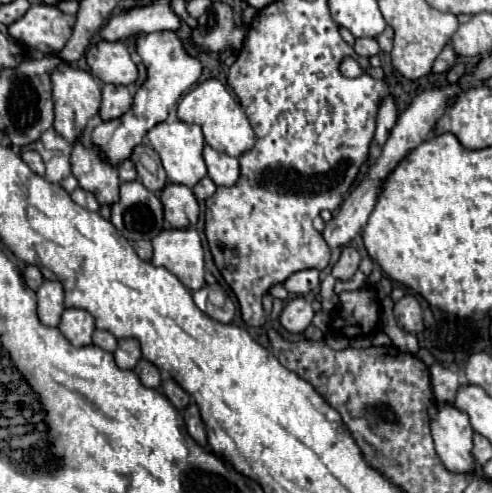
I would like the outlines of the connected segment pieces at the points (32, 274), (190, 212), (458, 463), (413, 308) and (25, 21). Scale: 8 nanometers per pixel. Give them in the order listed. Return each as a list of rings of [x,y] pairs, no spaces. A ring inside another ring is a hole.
[[[27,266],[23,278],[25,278],[25,284],[27,284],[31,290],[37,290],[37,288],[41,286],[41,282],[43,282],[43,276],[41,276],[41,272],[39,272],[37,266]]]
[[[169,182],[159,198],[165,208],[165,220],[171,224],[171,228],[191,228],[197,224],[199,202],[191,188]]]
[[[435,404],[431,408],[431,432],[433,432],[433,440],[435,440],[435,448],[437,448],[437,456],[441,460],[441,464],[455,474],[471,474],[473,466],[475,466],[475,458],[471,454],[473,450],[473,428],[469,424],[469,418],[465,412],[459,412],[455,406],[443,406],[443,404]]]
[[[405,294],[399,302],[395,302],[395,320],[405,332],[419,334],[423,330],[421,306],[413,294]]]
[[[35,4],[31,6],[23,18],[19,18],[17,22],[13,22],[9,26],[9,34],[23,44],[29,50],[41,52],[41,54],[49,54],[49,52],[59,52],[63,50],[65,42],[69,40],[71,32],[73,32],[73,24],[75,24],[75,16],[65,16],[57,4]]]

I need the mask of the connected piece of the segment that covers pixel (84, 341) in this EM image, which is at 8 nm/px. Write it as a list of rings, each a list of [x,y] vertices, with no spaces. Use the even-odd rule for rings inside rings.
[[[67,308],[63,312],[59,330],[63,332],[63,336],[67,336],[67,340],[71,340],[73,346],[77,346],[77,348],[89,346],[91,336],[95,332],[95,318],[87,310]]]

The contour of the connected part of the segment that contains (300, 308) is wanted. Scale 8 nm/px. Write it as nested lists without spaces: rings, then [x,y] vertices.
[[[297,296],[297,298],[291,298],[287,302],[287,306],[283,308],[283,312],[279,316],[279,322],[283,324],[285,330],[295,332],[295,334],[301,334],[311,324],[313,314],[315,312],[313,312],[311,304],[305,298]]]

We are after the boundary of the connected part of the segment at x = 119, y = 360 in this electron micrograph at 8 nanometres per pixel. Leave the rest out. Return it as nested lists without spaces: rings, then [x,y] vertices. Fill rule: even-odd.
[[[135,338],[119,340],[119,346],[117,346],[117,350],[115,350],[113,356],[115,356],[115,364],[119,368],[131,370],[131,368],[135,368],[135,364],[141,358],[141,346],[139,346],[139,342]]]

